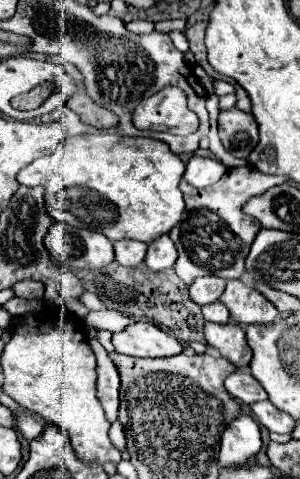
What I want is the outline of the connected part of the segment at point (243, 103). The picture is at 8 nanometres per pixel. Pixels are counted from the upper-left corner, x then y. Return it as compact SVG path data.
M231 82L231 84L233 84L235 90L237 90L237 108L239 108L239 110L245 110L245 112L251 112L251 100L249 100L247 92L245 92L237 82Z

